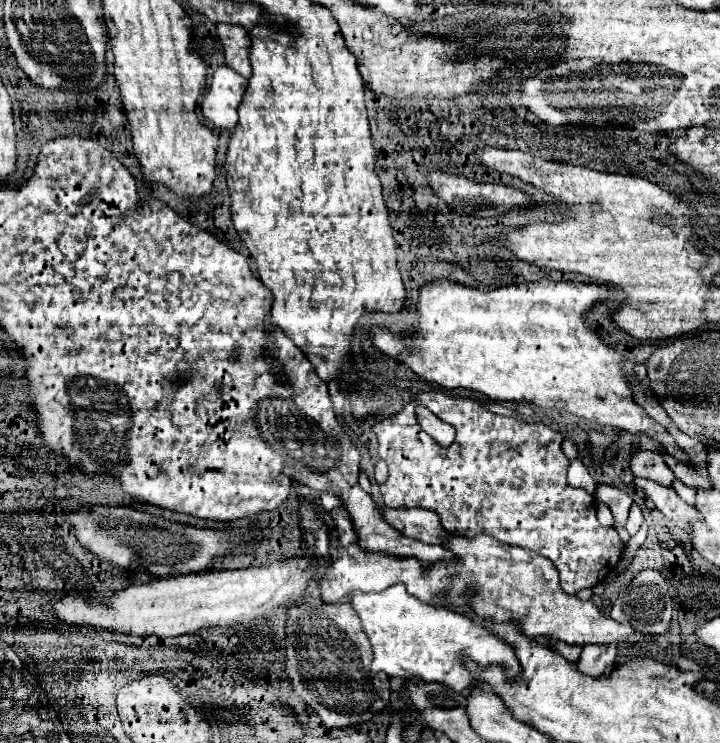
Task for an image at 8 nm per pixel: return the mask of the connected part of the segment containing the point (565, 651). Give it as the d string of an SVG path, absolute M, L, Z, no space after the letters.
M554 640L554 642L550 642L550 644L552 644L552 648L554 648L556 652L560 652L566 660L576 662L576 660L580 658L582 646L576 646L576 644L566 644L566 642L558 642L558 640Z

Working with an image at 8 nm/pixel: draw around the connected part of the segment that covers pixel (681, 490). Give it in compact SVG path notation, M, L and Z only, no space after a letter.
M674 480L674 490L678 492L678 496L680 496L684 502L688 502L690 506L694 506L694 496L696 496L696 490L694 490L694 488L686 486L686 484L680 482L680 480Z

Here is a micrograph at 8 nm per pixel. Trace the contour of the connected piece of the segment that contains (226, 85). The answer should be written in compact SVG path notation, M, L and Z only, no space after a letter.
M226 64L218 66L200 102L204 118L218 128L234 130L238 122L238 106L242 104L246 86L248 86L248 80L244 76L240 76Z

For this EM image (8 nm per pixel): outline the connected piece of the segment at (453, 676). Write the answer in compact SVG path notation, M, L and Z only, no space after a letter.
M402 584L390 586L376 594L364 594L360 590L350 592L350 602L362 622L362 630L372 644L374 674L386 672L388 676L404 680L420 678L424 682L440 682L454 688L456 692L462 692L470 686L476 686L476 678L460 664L464 656L476 660L482 666L494 662L504 664L508 666L510 678L520 672L514 650L508 644L500 642L496 636L492 636L490 630L474 624L462 614L420 602L418 598L410 596Z

